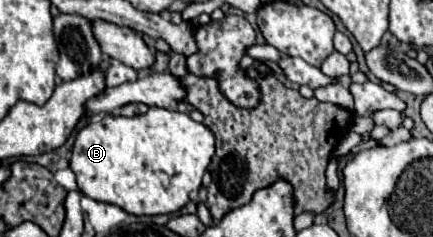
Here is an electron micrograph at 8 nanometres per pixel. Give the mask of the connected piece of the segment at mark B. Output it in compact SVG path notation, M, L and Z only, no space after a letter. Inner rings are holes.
M151 107L145 115L123 117L123 115L105 115L101 121L87 123L75 139L71 149L69 167L77 177L77 187L85 197L95 201L105 201L121 207L131 215L165 215L181 211L189 195L199 191L201 177L215 153L215 137L203 125L193 121L187 113L169 111Z

